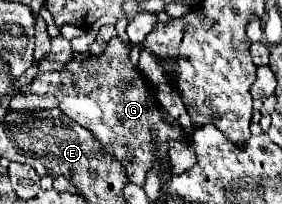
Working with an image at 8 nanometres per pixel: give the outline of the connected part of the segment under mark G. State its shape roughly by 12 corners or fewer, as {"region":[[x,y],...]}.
{"region":[[127,18],[93,60],[37,74],[33,94],[91,130],[143,186],[159,132],[169,180],[169,126],[151,86],[129,60]]}

